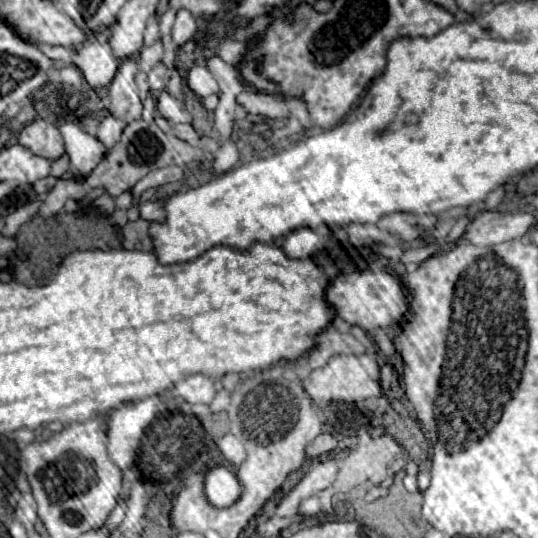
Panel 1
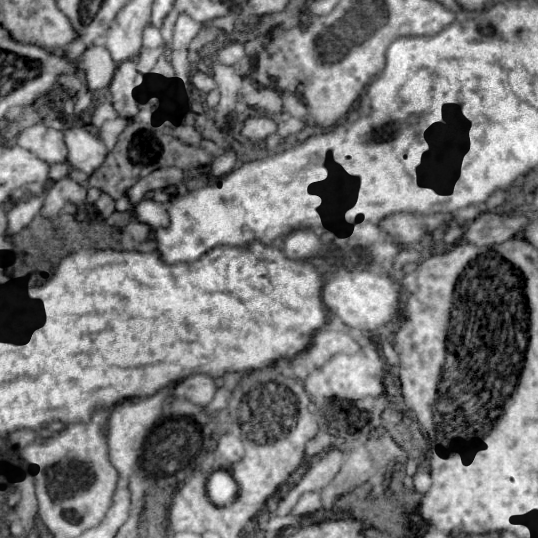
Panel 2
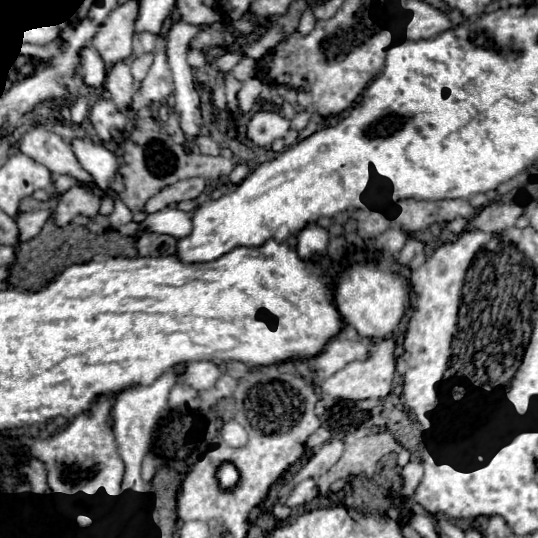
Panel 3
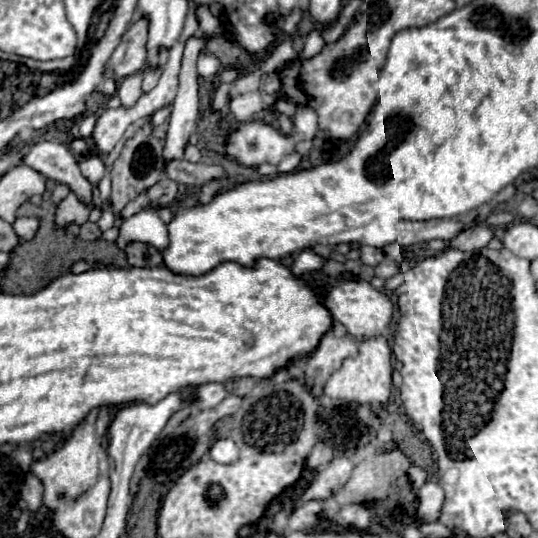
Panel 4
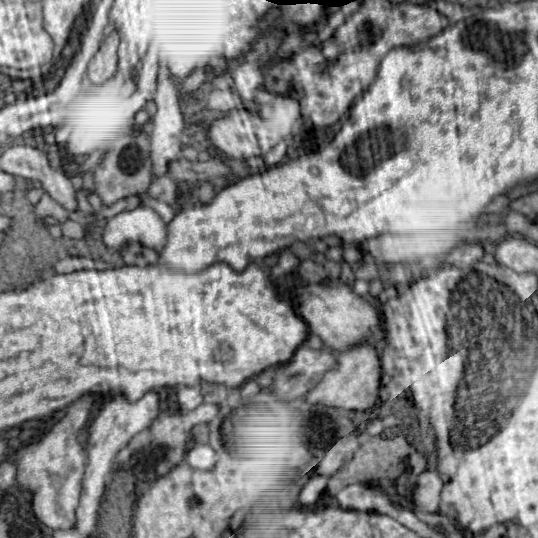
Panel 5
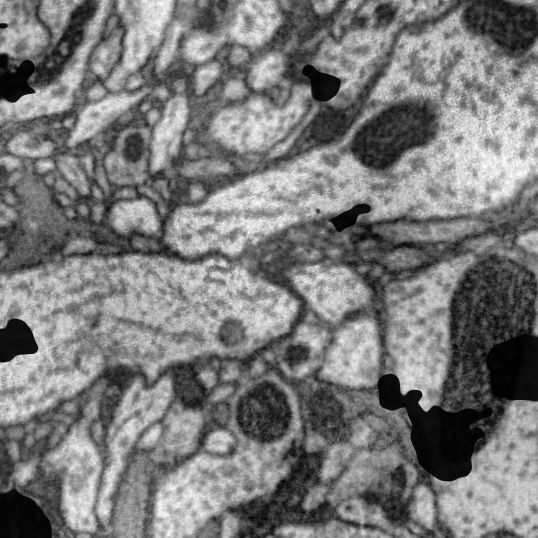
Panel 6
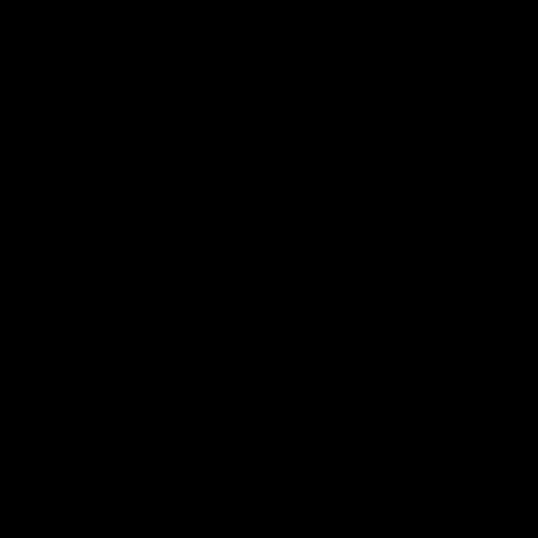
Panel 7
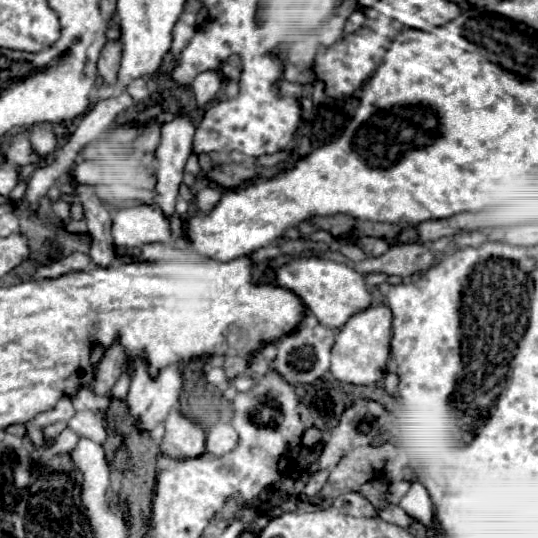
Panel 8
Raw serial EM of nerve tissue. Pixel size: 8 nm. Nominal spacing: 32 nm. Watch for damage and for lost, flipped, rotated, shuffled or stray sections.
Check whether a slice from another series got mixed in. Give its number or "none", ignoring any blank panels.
none

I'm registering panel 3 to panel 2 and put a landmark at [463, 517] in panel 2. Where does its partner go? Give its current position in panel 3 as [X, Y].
[452, 503]

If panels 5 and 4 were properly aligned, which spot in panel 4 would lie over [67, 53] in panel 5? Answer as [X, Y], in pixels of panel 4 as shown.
[89, 45]

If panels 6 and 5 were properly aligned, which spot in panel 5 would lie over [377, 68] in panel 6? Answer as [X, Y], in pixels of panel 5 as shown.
[362, 86]

